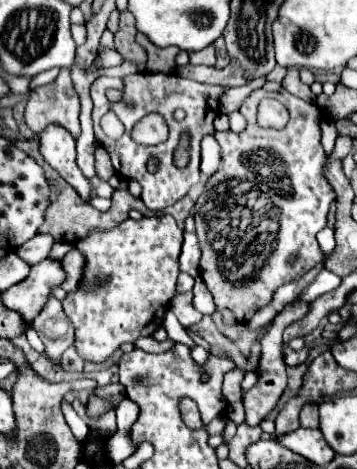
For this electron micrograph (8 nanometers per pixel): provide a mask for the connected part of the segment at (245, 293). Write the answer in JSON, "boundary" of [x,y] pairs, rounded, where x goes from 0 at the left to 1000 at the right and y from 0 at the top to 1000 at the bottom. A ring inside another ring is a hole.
{"boundary":[[[728,188],[678,217],[672,239],[689,252],[689,277],[672,286],[650,277],[605,281],[605,299],[622,320],[622,354],[577,384],[571,409],[543,439],[543,469],[566,533],[560,588],[571,593],[583,623],[599,635],[605,665],[616,670],[644,661],[667,687],[689,691],[728,657],[762,644],[768,623],[784,610],[829,597],[846,588],[846,580],[863,580],[896,554],[902,542],[885,516],[885,499],[913,486],[919,448],[941,426],[941,414],[902,371],[913,324],[896,307],[896,230],[885,222],[863,222],[801,192],[745,196]],[[734,209],[773,209],[807,230],[812,256],[790,277],[734,277],[717,264],[717,230]]]}

